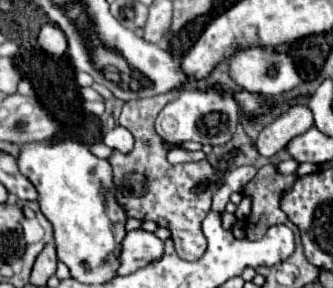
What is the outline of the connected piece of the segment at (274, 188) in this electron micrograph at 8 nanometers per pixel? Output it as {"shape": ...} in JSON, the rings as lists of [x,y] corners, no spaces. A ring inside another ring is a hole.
{"shape":[[[265,165],[257,171],[257,175],[243,187],[243,195],[251,199],[251,213],[245,221],[245,231],[249,239],[255,239],[257,235],[265,235],[269,225],[287,221],[291,227],[295,227],[287,215],[279,207],[279,199],[287,187],[291,187],[297,181],[297,173],[283,175],[279,173],[277,165]]]}

